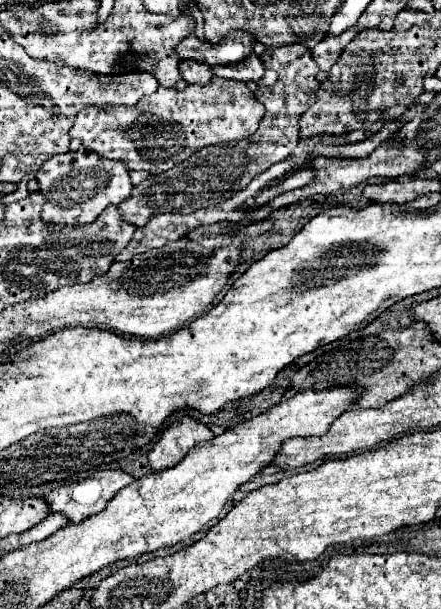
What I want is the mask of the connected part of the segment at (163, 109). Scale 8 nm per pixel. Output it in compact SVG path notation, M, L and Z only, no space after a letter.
M215 77L207 85L189 85L185 91L159 87L153 95L149 95L149 99L141 99L141 103L133 107L109 107L109 111L103 111L99 107L85 107L77 115L69 137L79 139L83 147L107 159L123 159L129 169L143 169L153 175L159 175L181 163L183 159L189 159L197 149L205 145L229 143L251 137L257 131L257 125L263 115L265 107L253 97L253 93L243 81Z

